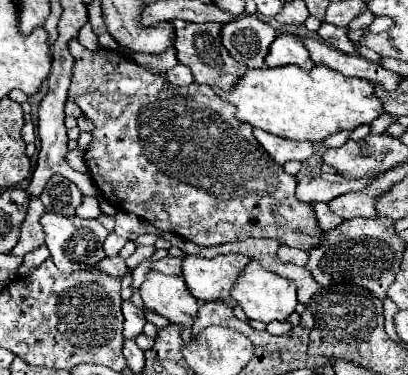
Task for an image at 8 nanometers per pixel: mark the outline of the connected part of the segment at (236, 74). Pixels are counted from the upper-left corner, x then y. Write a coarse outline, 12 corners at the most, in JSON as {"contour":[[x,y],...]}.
{"contour":[[172,21],[176,59],[198,85],[230,91],[246,73],[220,23]]}

